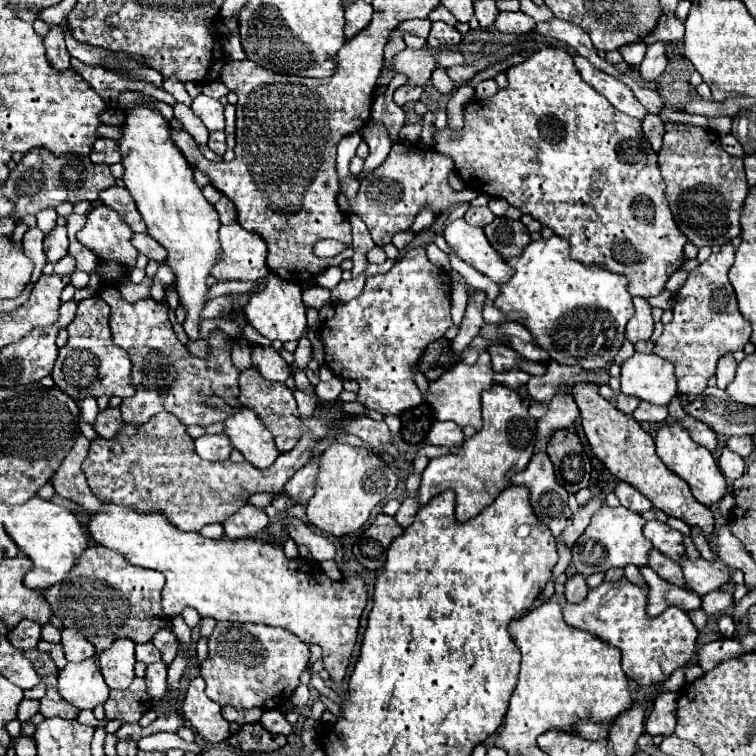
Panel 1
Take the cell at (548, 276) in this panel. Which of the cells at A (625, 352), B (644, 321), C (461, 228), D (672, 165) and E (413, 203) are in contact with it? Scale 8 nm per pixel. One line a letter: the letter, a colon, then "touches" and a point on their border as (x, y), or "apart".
A: touches (618, 350)
B: touches (630, 318)
C: touches (512, 269)
D: apart
E: apart

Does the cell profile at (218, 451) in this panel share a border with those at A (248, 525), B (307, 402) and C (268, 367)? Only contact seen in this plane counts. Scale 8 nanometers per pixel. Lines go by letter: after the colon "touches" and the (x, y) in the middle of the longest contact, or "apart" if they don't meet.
A: apart
B: apart
C: apart

